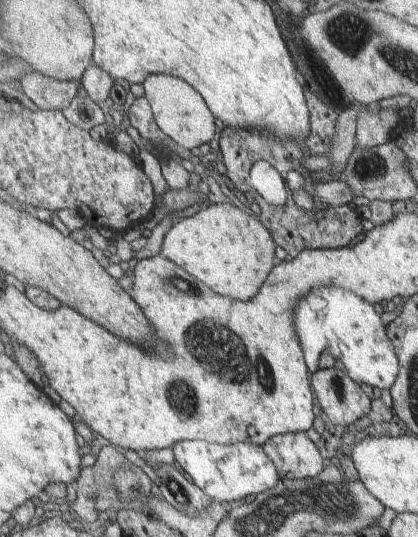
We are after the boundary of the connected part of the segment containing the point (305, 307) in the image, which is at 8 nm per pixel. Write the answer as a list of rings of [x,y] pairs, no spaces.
[[[340,286],[316,288],[296,304],[294,324],[313,373],[322,370],[320,358],[326,350],[330,350],[360,384],[384,390],[391,389],[398,380],[402,365],[394,341],[390,338],[389,327],[366,298]]]

